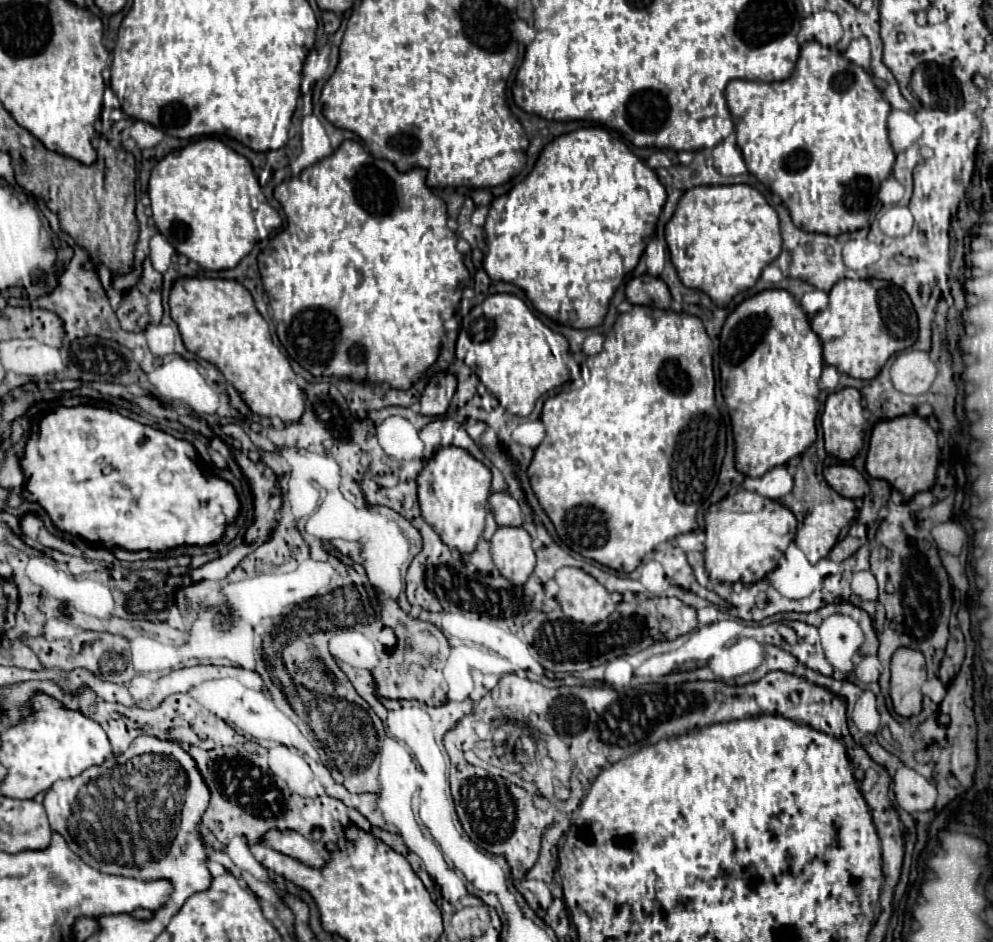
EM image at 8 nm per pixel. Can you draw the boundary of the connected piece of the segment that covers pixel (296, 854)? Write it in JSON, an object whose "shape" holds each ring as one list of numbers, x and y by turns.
{"shape":[[272,829,264,835,262,839,268,847,272,847,274,851,280,851,292,859,298,859,302,861,304,865,308,867,314,867,314,869,322,869,326,865,326,859,322,857,322,853,314,847,312,841,308,841,306,837,302,837,300,833,296,831,278,831,278,829]]}

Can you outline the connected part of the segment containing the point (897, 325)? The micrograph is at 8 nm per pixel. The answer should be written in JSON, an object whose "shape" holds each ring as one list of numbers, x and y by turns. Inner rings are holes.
{"shape":[[842,279,830,295,830,303,812,317,812,331,822,341,824,361,856,379,874,379,890,355,914,345,918,319,906,291,880,279]]}

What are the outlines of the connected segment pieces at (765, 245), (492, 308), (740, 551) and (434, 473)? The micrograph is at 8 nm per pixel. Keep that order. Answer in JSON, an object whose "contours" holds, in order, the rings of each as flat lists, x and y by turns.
{"contours":[[[702,185,688,189,666,225,666,243,680,281,710,295,718,307,726,307,736,293,754,287,762,269,782,249,778,213,750,185]],[[510,293,488,295,472,309,462,319,456,343,456,357,478,375,506,411,522,417,532,413,544,393,569,381,569,352,567,339,550,331,520,297]],[[738,489,706,511,706,571,718,581,756,583,778,565,788,543,794,539,798,521,780,501,766,499,756,491]],[[440,447,420,471,418,499,422,517,434,527,434,531,450,549,458,549,460,553,474,551,484,531,490,481,490,469,478,459,474,459,468,451,462,451,462,447]]]}

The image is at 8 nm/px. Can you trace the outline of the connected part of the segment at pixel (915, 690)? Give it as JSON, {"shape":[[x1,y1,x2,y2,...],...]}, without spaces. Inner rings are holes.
{"shape":[[900,647,892,655,890,697,898,715,918,715,922,709,922,683,926,681,926,659,922,651]]}

